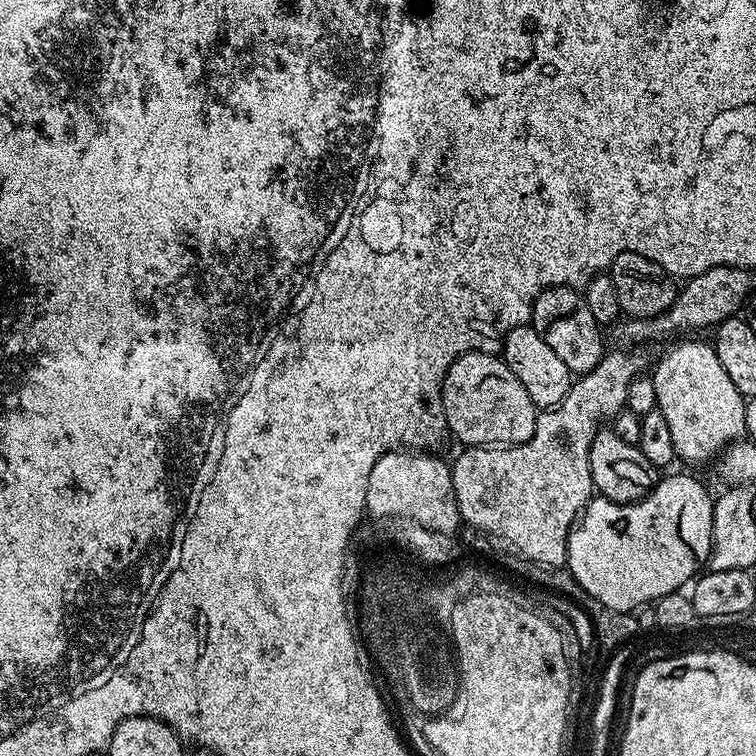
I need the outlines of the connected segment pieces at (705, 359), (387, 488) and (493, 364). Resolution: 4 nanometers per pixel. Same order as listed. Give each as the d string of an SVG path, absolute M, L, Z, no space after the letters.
M688 338L685 344L676 344L660 361L656 364L656 369L650 372L652 381L654 382L654 394L656 395L656 406L660 409L663 417L666 418L666 426L670 426L670 438L674 441L674 450L677 457L682 461L685 460L688 464L704 464L715 461L716 457L733 443L744 431L744 401L746 397L738 390L738 386L734 386L734 382L730 382L730 374L726 374L726 370L722 366L722 362L718 362L718 354L715 347L711 343L699 344L698 341L692 340L696 338Z
M397 450L388 452L378 462L374 462L374 470L370 470L370 478L366 482L366 502L364 503L367 515L386 516L384 518L412 519L430 531L455 533L455 528L461 527L460 511L454 494L452 469L449 461L439 460L436 454L428 450Z
M467 352L448 367L442 386L442 406L446 414L449 433L457 436L464 446L511 446L524 444L534 434L538 409L530 402L530 394L526 394L522 382L510 374L510 366L496 354L491 352Z

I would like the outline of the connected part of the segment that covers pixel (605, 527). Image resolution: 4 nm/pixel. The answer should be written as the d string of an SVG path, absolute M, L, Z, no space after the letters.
M665 475L663 479L661 479L660 483L653 488L652 493L649 496L645 496L642 500L637 500L635 504L616 504L612 500L606 499L605 496L597 495L595 498L588 501L583 512L580 513L572 529L572 533L568 535L568 559L566 561L567 571L571 572L573 578L575 578L582 586L585 597L596 600L602 606L606 606L615 612L631 613L633 610L642 607L644 604L651 604L660 600L666 594L681 591L681 589L685 587L683 584L686 583L685 585L687 585L689 581L691 581L693 577L695 577L697 573L707 565L708 555L712 552L713 503L713 493L708 493L707 490L704 489L703 482L695 480L692 476Z

